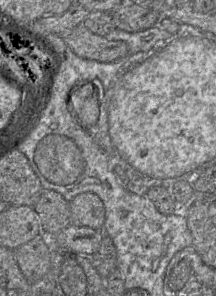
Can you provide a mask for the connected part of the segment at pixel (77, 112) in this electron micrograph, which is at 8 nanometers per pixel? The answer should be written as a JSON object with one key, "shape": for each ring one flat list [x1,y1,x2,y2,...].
{"shape":[[92,82,75,87,69,97,69,110,86,129,94,126,100,115,98,92]]}

